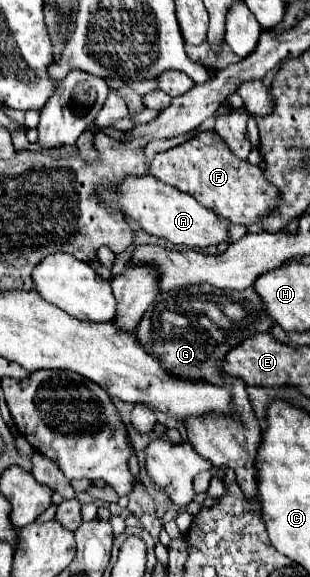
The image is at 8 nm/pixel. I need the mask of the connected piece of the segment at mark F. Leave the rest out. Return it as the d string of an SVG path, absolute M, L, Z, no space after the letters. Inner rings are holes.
M200 131L186 143L154 155L148 173L158 181L192 195L202 207L214 211L230 223L252 225L258 217L268 213L268 209L274 209L278 199L276 187L264 179L260 167L234 157L216 131Z

